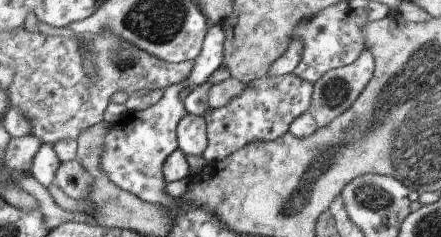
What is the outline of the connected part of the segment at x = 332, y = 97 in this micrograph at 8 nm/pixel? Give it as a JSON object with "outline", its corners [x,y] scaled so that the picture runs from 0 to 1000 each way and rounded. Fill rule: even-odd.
{"outline":[[[825,207],[821,228],[807,245],[807,262],[789,278],[744,300],[741,312],[710,350],[707,439],[696,464],[717,506],[726,536],[737,536],[755,515],[757,498],[771,494],[776,477],[803,439],[812,401],[830,371],[850,295],[848,232],[839,211]]]}

